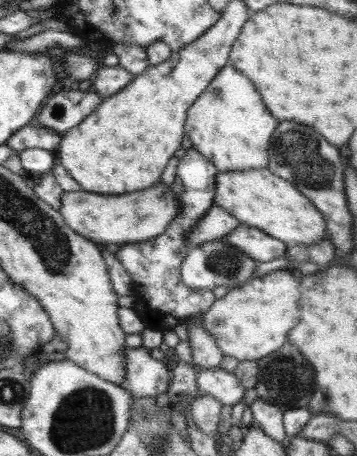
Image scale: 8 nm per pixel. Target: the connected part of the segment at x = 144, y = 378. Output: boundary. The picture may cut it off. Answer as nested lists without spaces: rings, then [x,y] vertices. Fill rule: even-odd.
[[[142,345],[138,348],[126,347],[125,376],[122,387],[127,389],[133,398],[165,397],[172,379],[170,365],[157,360],[150,354],[150,350]]]

